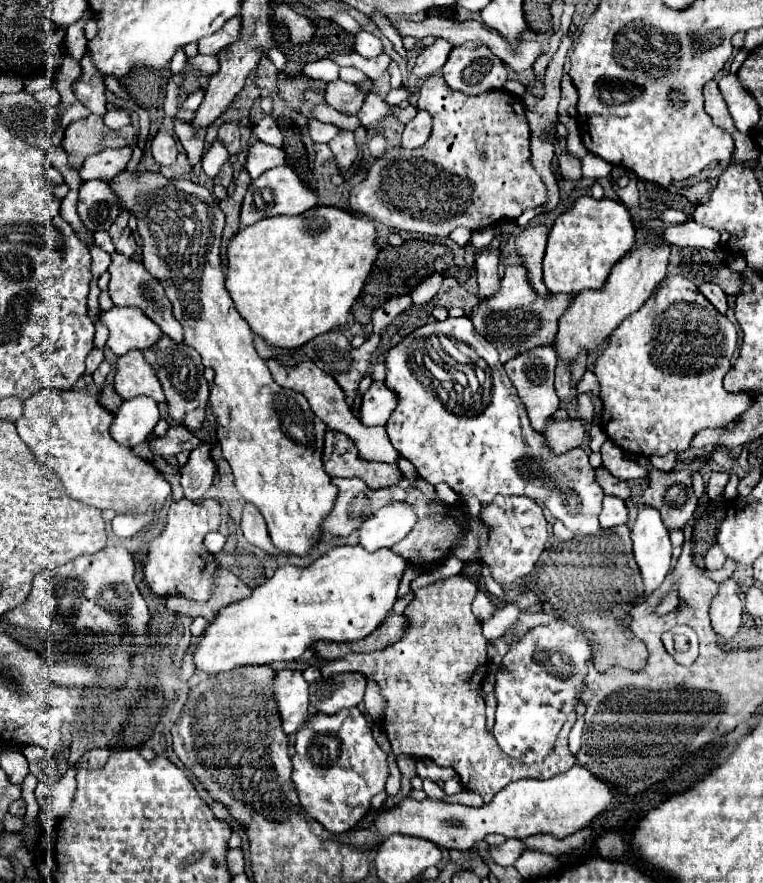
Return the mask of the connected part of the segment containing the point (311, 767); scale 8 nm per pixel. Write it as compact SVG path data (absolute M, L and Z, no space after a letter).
M358 707L342 709L340 713L334 715L314 713L296 733L296 755L292 757L292 763L294 763L292 781L296 785L304 811L312 819L320 821L330 833L344 833L356 827L356 823L370 811L370 799L384 789L384 783L390 773L388 755L374 741L368 717Z

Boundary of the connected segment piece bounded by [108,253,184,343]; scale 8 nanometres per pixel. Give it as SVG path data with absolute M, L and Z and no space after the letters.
M112 253L112 263L108 267L108 273L110 273L108 293L116 307L140 307L174 343L182 343L182 339L184 339L182 325L174 319L172 305L166 299L162 285L144 269L144 265L140 261L132 259L132 257L124 257L120 253Z

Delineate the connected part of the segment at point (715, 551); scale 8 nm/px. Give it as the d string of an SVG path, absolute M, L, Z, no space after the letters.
M712 545L708 555L704 557L706 569L720 569L724 565L724 561L726 561L726 555L724 555L724 551L718 545Z

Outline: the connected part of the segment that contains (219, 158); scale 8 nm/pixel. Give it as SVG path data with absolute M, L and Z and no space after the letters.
M216 139L216 141L212 143L212 147L208 149L208 153L202 157L202 167L204 167L206 175L214 179L214 177L218 175L220 167L222 167L226 161L228 161L228 151L226 151L226 147L222 145L222 141Z

